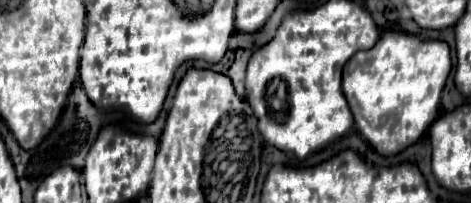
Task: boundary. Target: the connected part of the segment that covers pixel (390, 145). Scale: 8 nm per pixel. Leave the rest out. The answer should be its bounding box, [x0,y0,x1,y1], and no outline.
[342,29,452,155]

